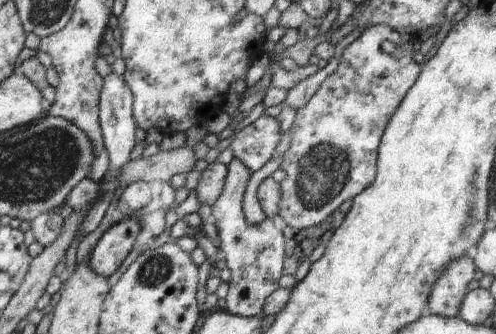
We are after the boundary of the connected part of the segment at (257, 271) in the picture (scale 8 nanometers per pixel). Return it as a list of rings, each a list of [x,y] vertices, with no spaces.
[[[232,158],[226,169],[225,186],[211,209],[211,220],[217,225],[219,235],[217,243],[219,244],[220,257],[226,261],[226,265],[231,273],[228,281],[229,290],[225,298],[226,312],[235,316],[254,317],[260,312],[263,313],[264,301],[279,288],[278,280],[283,276],[283,261],[285,259],[285,237],[282,231],[276,228],[272,219],[266,218],[263,222],[256,225],[248,224],[242,214],[242,200],[246,185],[251,176],[251,171],[236,158]]]

